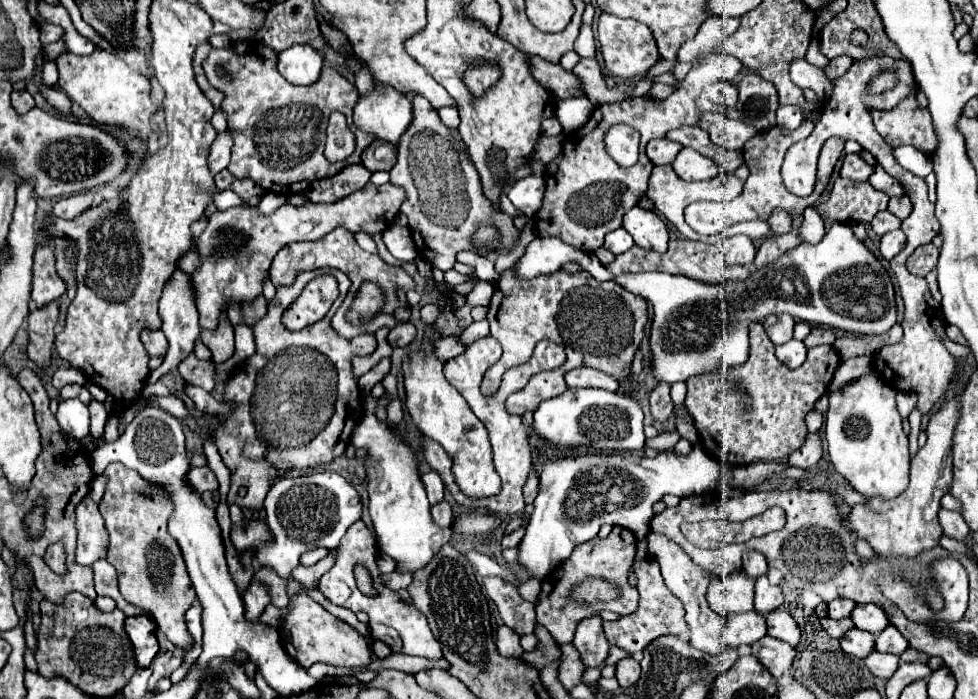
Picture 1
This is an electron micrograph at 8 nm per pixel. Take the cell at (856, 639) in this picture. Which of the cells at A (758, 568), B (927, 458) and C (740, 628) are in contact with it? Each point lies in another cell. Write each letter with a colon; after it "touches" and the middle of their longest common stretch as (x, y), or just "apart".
A: apart
B: apart
C: apart

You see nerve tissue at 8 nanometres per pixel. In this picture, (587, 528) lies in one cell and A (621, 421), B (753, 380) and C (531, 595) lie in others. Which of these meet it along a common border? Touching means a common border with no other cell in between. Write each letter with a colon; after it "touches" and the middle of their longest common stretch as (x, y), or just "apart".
A: touches (619, 452)
B: touches (711, 456)
C: touches (536, 579)

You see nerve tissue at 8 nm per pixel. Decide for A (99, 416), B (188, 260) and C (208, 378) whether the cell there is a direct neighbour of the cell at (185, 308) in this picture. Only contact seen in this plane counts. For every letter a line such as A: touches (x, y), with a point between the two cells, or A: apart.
A: apart
B: touches (184, 271)
C: touches (183, 359)

